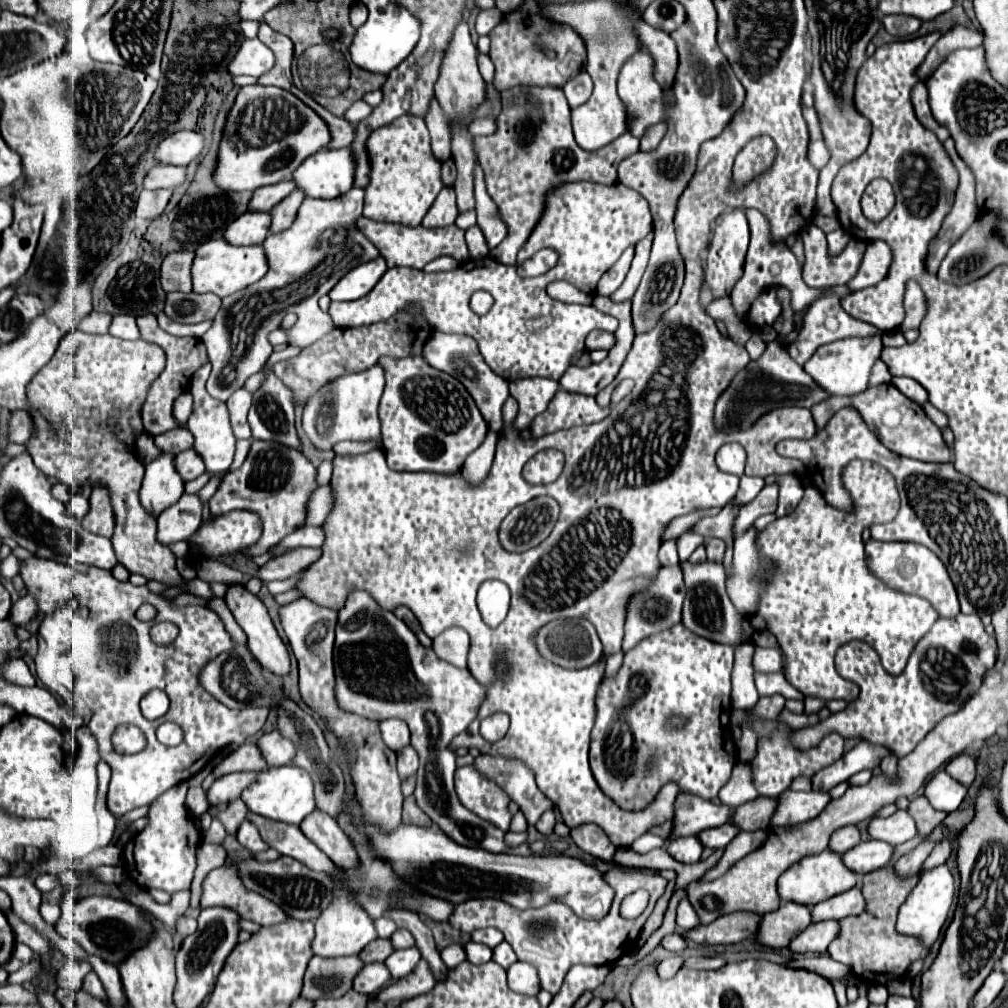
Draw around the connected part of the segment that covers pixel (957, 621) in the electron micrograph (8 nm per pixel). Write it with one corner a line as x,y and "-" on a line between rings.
957,614
955,618
939,618
931,626
931,630
917,642
917,646
913,648
913,652
909,656
909,662
907,662
905,670
897,676
887,674
883,670
877,652
873,648
869,648
867,642
863,642
863,640
847,642
837,650
835,666
837,666
837,672
845,680
851,680
859,686
861,692
859,692
857,700
849,702
845,710
831,714
829,718
821,720
819,724
813,724
813,726
807,726
807,728
795,728
795,732
791,734
791,742
799,750
811,750
827,734
837,732
843,738
861,738
861,740
867,740
871,744
885,746
897,758
903,758
933,730
933,726
937,726
937,722
941,722
945,716
949,716
949,714
963,708
967,698
971,698
971,694
975,694
979,690
983,674
987,670
991,670
991,666
995,666
995,660
997,660
995,638
985,632
979,614

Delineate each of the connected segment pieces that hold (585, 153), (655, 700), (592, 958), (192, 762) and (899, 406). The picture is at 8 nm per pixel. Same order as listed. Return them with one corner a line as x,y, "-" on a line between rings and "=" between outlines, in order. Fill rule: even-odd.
517,86
501,94
503,112
497,118
497,130
489,136
475,136
473,148
485,172
487,194
497,204
497,212
507,226
505,240
491,250
491,256
503,264
515,264
515,256
531,226
543,212
543,198
549,188
559,182
593,180
599,184
617,182
617,166
629,154
639,150
639,138
625,132
599,150
583,150
577,146
571,130
571,108
559,88
527,88
=
677,624
673,626
671,630
665,630
665,632
659,632
655,636
649,636
645,638
643,642
639,642
633,650
629,650
625,654
625,660
623,660
623,666
619,668
619,672
613,676
613,678
603,678
599,688
597,688
597,696
595,696
595,726
593,726
593,732
591,732
591,750
589,750
589,764
591,764
591,770
593,770
593,776
599,784
599,788
617,804
621,806
623,810
641,810
645,808
647,804
653,802
655,794
659,792
659,788
665,784
665,782
677,782
681,790
685,792
691,792
691,794
697,794
705,800
715,800
717,798
717,792
729,782
731,778
731,770
737,762
737,750
735,750
735,742
733,742
733,736
729,732
729,714
731,714
731,670
733,670
733,648
731,646
725,646
725,644
717,644
717,642
711,642
707,638
701,638
693,632
689,632
683,624
-
669,718
685,718
685,726
681,730
667,730
665,724
-
649,760
653,760
653,768
649,768
=
615,868
615,870
609,870
605,874
605,878
607,878
607,882
611,882
611,886
615,890
615,900
613,900
611,912
605,918
601,918
599,922
577,918
569,910
569,906
565,906
561,902
551,902
543,908
517,910
495,898
477,898
477,900
467,900
463,904
457,904
455,912
449,918
449,924
461,932
473,932
477,928
487,928
487,926
501,930
505,940
513,946
517,958
521,962
535,966
539,980
541,980
541,988
555,994
573,964
613,964
617,958
623,956
623,952
629,954
635,948
643,922
647,922
649,914
655,908
655,902
663,896
663,892
667,888
667,880
659,872
645,874
641,870
617,870
-
639,888
645,888
649,892
647,910
641,916
637,916
635,920
621,918
621,914
619,914
621,900
=
33,556
21,560
19,574
27,592
35,596
39,602
37,606
44,614
51,614
63,607
73,598
72,594
81,606
89,608
87,640
73,640
69,658
75,670
75,694
79,694
93,712
89,728
99,742
101,758
111,766
113,772
107,794
107,806
113,816
123,816
137,806
151,804
169,788
195,776
213,756
217,756
219,750
233,742
243,744
265,724
269,708
231,710
199,684
203,666
233,646
229,634
219,622
219,616
215,616
209,608
171,608
167,598
149,592
147,586
119,582
109,570
77,562
69,566
-
141,604
153,604
157,608
157,616
151,622
141,622
135,618
135,612
-
163,620
171,620
179,626
179,638
169,646
159,646
149,636
151,626
-
151,688
167,692
171,700
167,714
157,720
147,720
139,708
139,700
-
163,722
175,722
183,728
185,740
179,746
169,748
157,740
155,730
-
119,724
139,726
147,738
147,748
137,754
117,754
111,746
111,734
=
877,384
877,386
871,386
869,390
849,396
849,398
831,396
827,402
813,406
811,414
813,414
817,428
823,428
827,424
827,420
845,406
853,406
863,416
867,426
879,436
879,440
891,452
905,456
905,458
913,458
913,460
925,460
925,462
949,462
951,460
951,450
943,442
939,428
927,418
927,414
923,412
923,408
919,404
905,398
893,384

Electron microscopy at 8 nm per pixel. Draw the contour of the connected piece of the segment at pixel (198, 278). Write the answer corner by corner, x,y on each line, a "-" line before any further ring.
223,237
221,240
211,240
201,244
195,250
195,260
191,266
191,282
193,282
193,292
205,294
213,292
219,298
231,296
245,286
251,286
253,282
261,280
267,272
267,258
263,254
261,246
231,246
227,244

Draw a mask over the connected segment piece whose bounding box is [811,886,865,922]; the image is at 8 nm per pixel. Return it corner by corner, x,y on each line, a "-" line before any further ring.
855,886
839,896
833,896
825,902
819,902
815,906
811,906
811,920
813,922
823,922
823,920
839,920
845,916
855,916
863,910
865,902
863,902
863,894
861,890

